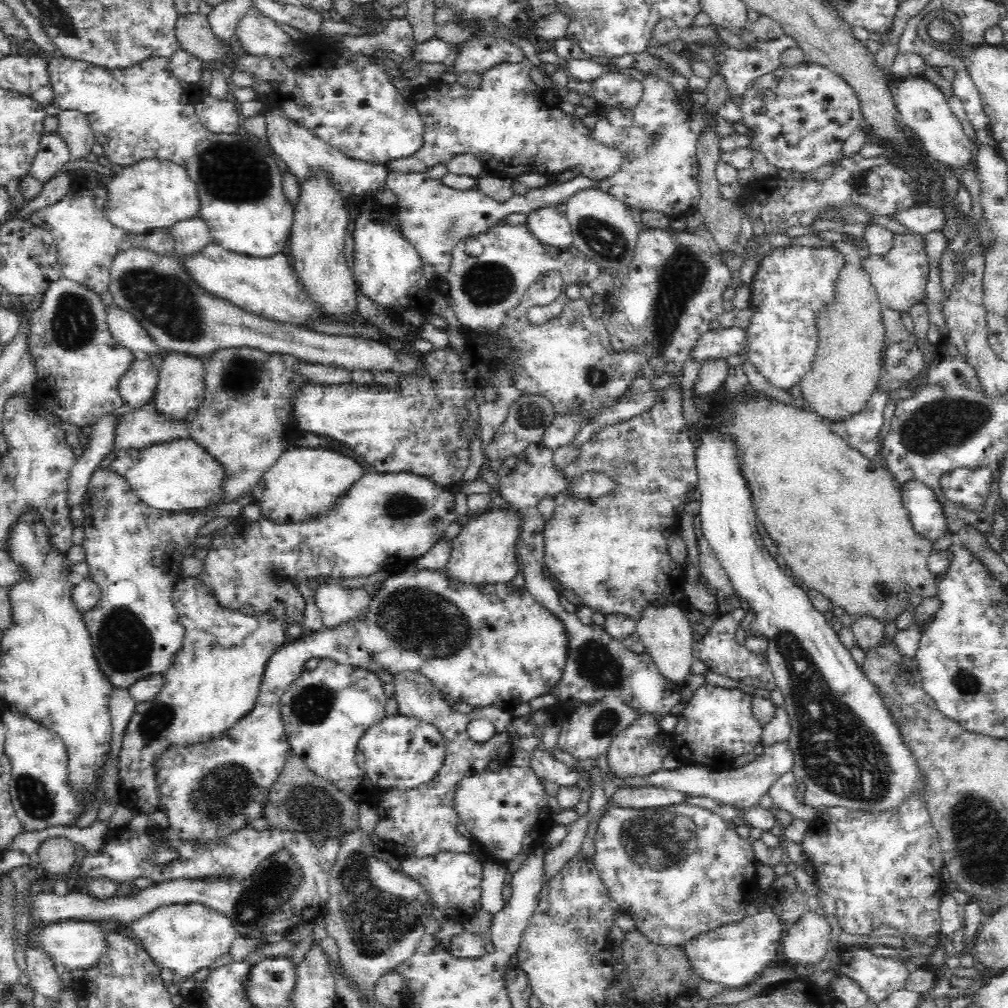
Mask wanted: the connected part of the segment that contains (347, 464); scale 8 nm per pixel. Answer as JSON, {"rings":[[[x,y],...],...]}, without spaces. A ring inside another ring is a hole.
{"rings":[[[292,446],[286,449],[262,475],[251,494],[261,515],[276,523],[308,520],[324,512],[358,480],[364,469],[354,459],[331,449]]]}

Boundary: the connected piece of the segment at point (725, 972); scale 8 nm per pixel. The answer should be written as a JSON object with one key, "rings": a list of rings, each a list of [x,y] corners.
{"rings":[[[759,893],[754,903],[758,905],[754,916],[746,915],[737,923],[698,935],[684,945],[692,970],[701,979],[740,988],[755,982],[773,961],[779,962],[783,922],[766,902],[759,900]]]}

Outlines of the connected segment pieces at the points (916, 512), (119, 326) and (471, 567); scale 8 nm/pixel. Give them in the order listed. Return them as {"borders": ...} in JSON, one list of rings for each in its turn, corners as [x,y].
{"borders":[[[[910,480],[900,488],[901,501],[908,511],[908,519],[912,530],[930,544],[950,536],[952,529],[948,527],[944,516],[944,507],[936,495],[925,484]]],[[[114,304],[107,307],[107,325],[114,340],[132,352],[142,350],[152,356],[160,351],[140,323]]],[[[508,510],[484,513],[476,520],[463,521],[457,537],[449,542],[450,558],[443,568],[445,576],[465,586],[481,588],[486,584],[508,584],[518,574],[515,540],[519,527],[518,515]]]]}

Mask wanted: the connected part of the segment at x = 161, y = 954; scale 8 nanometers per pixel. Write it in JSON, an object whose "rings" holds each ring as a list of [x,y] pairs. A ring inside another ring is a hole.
{"rings":[[[198,903],[160,905],[130,922],[129,926],[156,966],[172,970],[181,980],[194,976],[200,968],[214,964],[220,955],[229,952],[232,941],[238,936],[226,916]]]}

